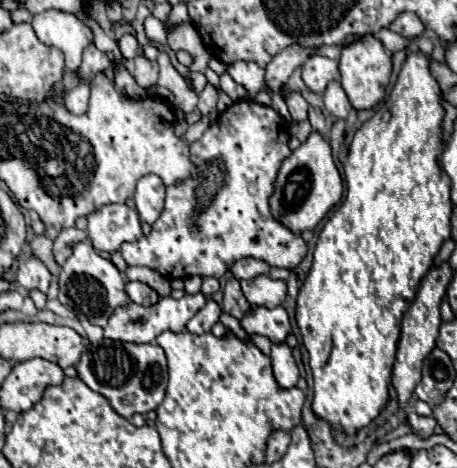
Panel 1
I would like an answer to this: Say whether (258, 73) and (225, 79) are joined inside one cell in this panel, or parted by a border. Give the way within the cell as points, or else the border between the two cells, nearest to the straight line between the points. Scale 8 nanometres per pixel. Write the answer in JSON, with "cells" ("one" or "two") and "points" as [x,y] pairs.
{"cells":"two","points":[[228,71],[228,74],[232,76],[234,82],[237,82],[238,84],[241,84],[244,88],[246,88],[248,94],[251,96],[251,99]]}

